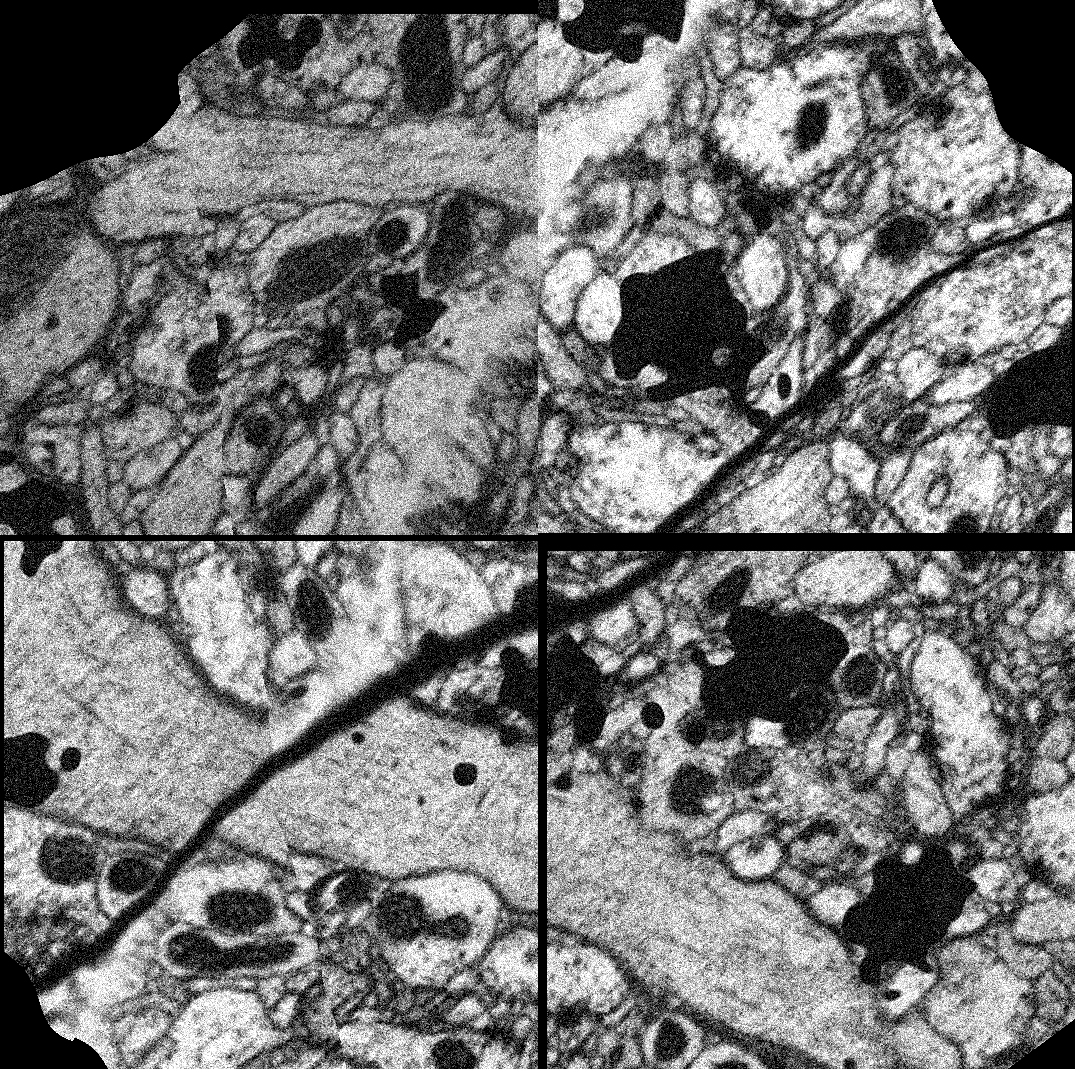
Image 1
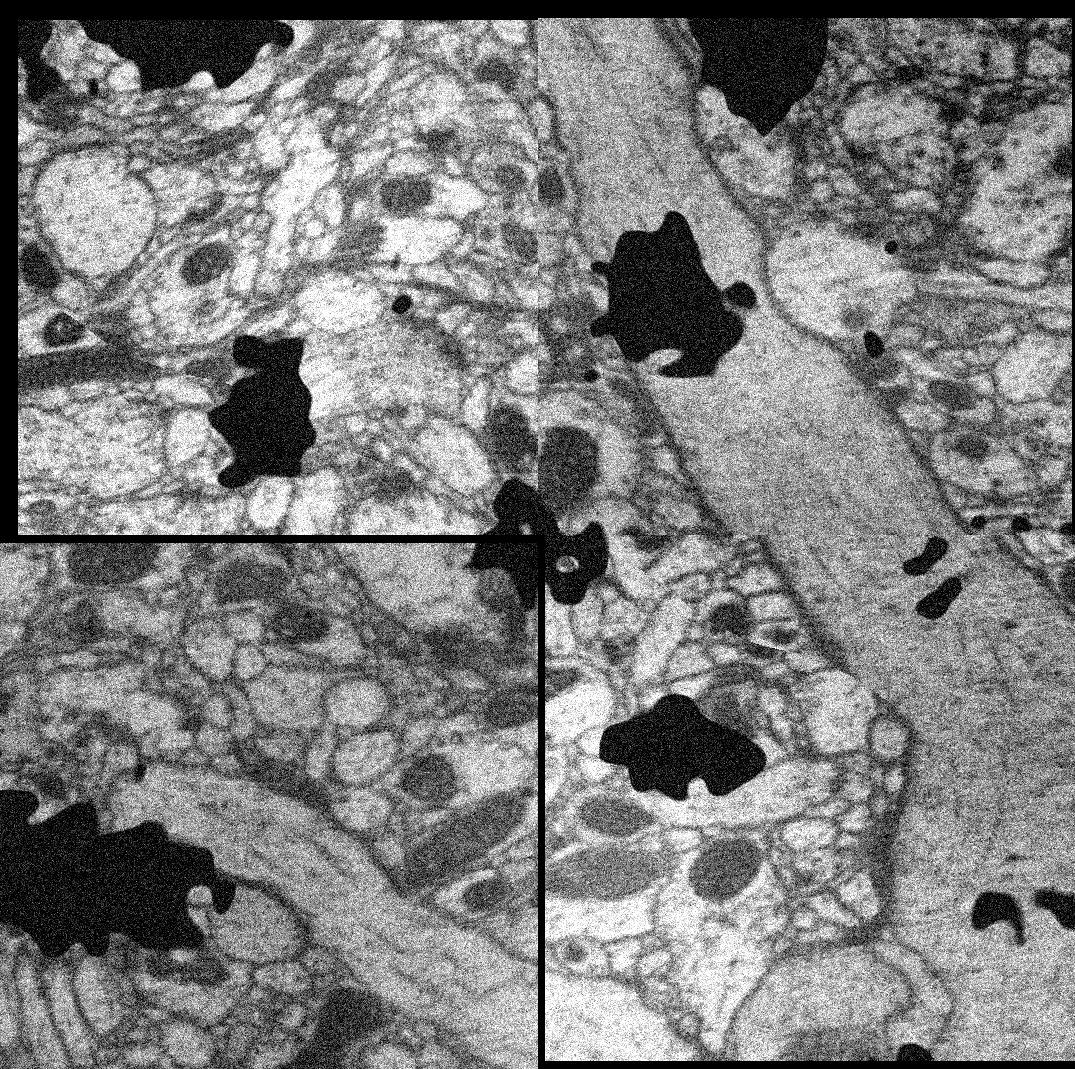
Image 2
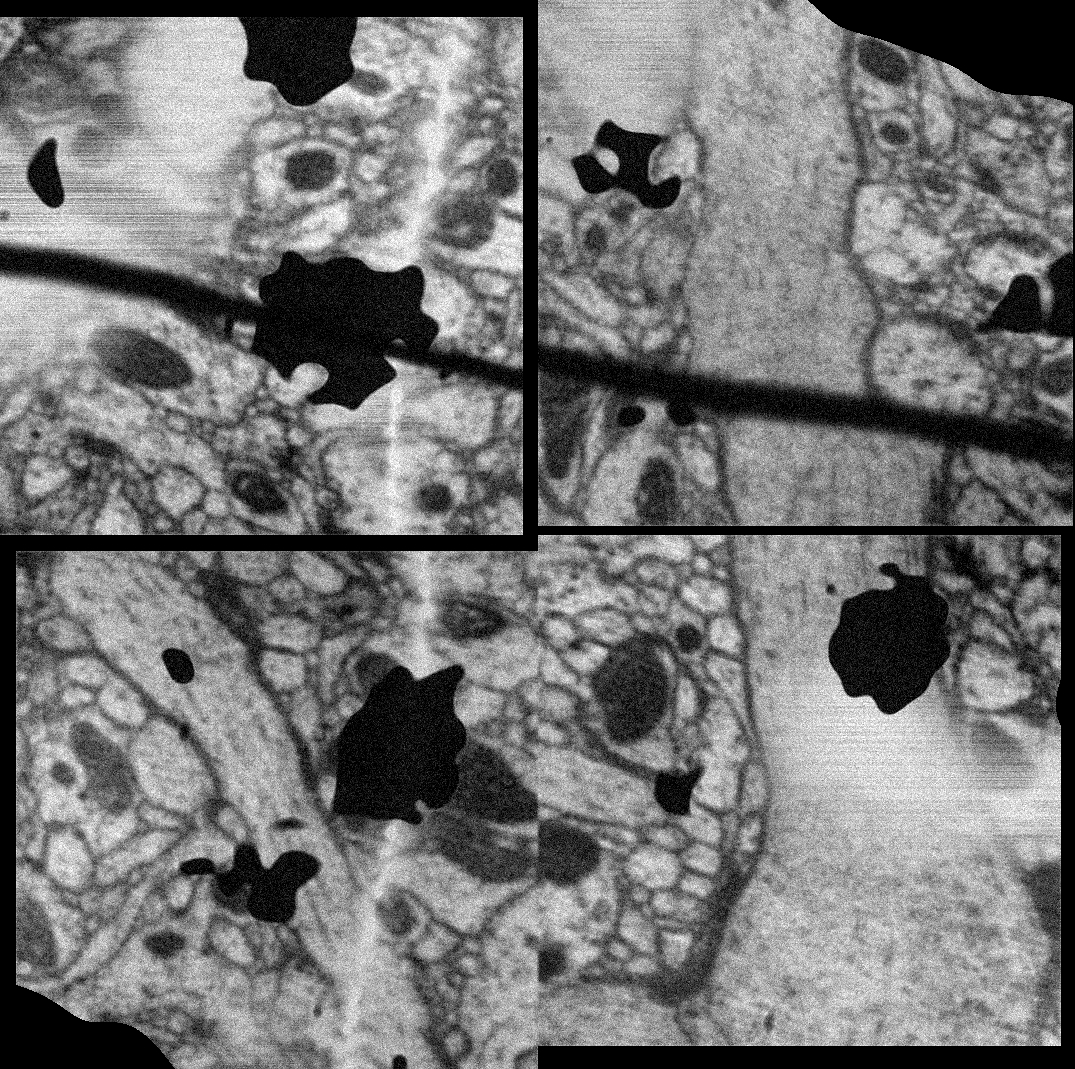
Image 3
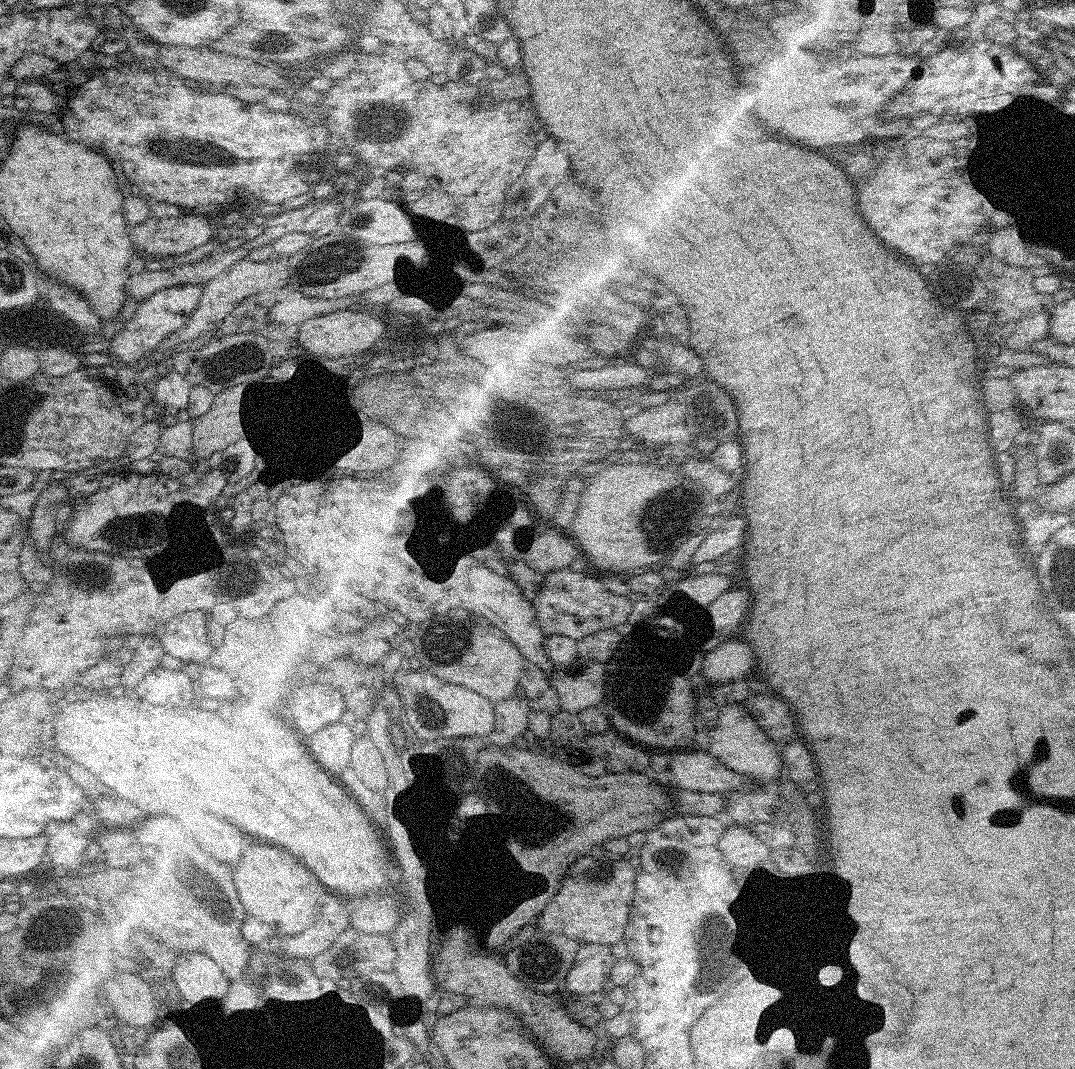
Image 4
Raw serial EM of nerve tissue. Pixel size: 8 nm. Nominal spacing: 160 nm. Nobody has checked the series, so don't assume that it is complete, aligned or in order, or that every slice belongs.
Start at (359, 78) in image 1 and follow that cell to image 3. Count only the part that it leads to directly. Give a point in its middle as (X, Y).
(222, 937)

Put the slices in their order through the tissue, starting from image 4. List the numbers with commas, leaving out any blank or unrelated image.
4, 3, 2, 1

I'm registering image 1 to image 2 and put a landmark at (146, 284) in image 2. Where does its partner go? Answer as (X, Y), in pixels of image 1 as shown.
(1017, 476)

